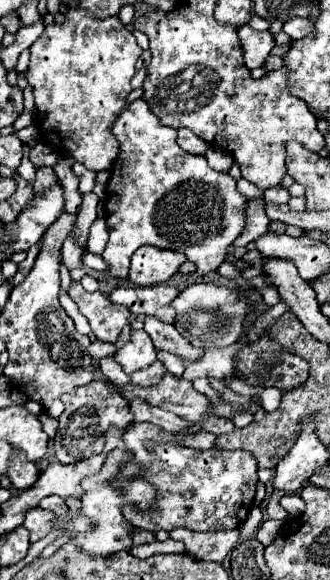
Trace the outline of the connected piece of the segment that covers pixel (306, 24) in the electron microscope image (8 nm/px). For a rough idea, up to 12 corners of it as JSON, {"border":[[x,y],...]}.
{"border":[[293,18],[283,24],[291,38],[303,38],[313,28],[311,18]]}

